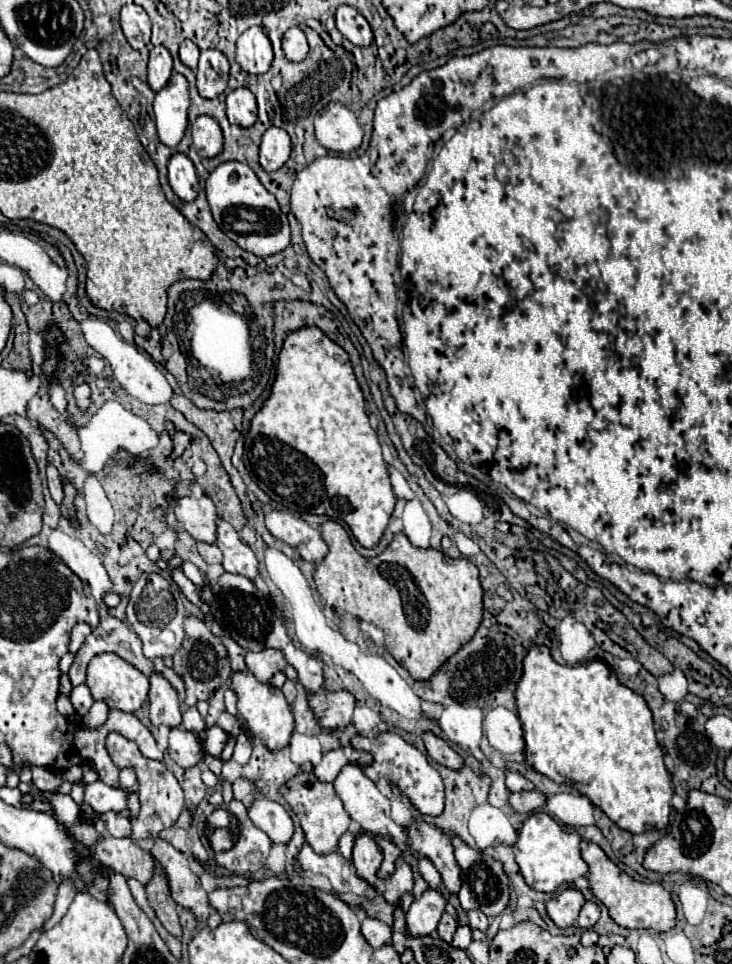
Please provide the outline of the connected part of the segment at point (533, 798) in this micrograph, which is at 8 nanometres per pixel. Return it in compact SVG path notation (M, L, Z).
M530 790L530 792L516 792L510 794L510 806L520 812L520 814L530 814L540 810L546 804L546 796L538 790Z

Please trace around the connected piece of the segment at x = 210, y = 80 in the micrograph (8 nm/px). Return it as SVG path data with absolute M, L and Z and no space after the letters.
M204 50L198 62L198 92L202 98L216 98L228 84L228 60L220 50Z

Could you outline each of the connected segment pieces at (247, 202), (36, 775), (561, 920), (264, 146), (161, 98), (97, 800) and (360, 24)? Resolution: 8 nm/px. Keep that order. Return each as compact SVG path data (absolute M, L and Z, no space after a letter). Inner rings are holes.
M234 160L220 164L206 180L206 198L218 228L240 248L266 258L282 252L290 244L290 226L286 216L280 212L276 196L262 186L248 164Z
M32 766L32 784L36 784L38 790L52 792L52 790L58 790L58 786L62 784L62 776L56 770Z
M566 888L558 894L558 898L546 902L546 912L558 928L568 928L574 924L582 904L584 904L584 896L574 888Z
M268 128L260 142L260 166L266 172L276 172L290 158L290 136L282 128Z
M172 74L154 100L156 128L162 144L174 148L184 138L188 126L188 106L188 82L182 74Z
M104 782L84 784L84 802L92 806L94 812L104 812L104 808L124 808L126 806L126 792L106 786Z
M338 6L338 10L336 10L336 26L356 46L368 46L372 42L370 24L352 6Z

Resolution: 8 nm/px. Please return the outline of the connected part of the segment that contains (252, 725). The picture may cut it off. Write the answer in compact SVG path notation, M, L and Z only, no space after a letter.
M248 670L232 672L232 676L230 676L230 688L238 696L238 714L248 724L248 730L256 738L260 738L262 742L266 742L266 746L270 750L284 748L290 742L290 736L294 732L294 716L292 716L292 708L286 702L282 690L276 688L276 686L272 686L272 684L260 684L256 680L256 676L252 676L252 672L248 672Z

